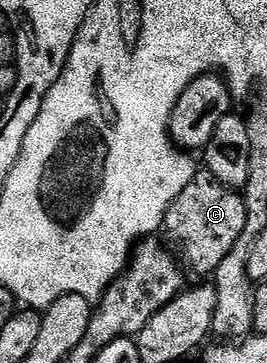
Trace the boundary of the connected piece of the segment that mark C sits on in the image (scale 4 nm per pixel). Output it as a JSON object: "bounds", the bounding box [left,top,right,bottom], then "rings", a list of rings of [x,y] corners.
{"bounds":[163,170,247,278],"rings":[[[201,170],[191,182],[187,182],[183,194],[179,194],[179,198],[175,198],[175,202],[171,202],[165,211],[163,232],[169,235],[168,243],[180,253],[183,260],[185,255],[184,263],[188,271],[198,272],[201,278],[205,278],[217,269],[227,254],[231,254],[231,246],[239,242],[239,234],[243,234],[245,223],[247,206],[244,195],[236,188],[223,186],[223,182]]]}

